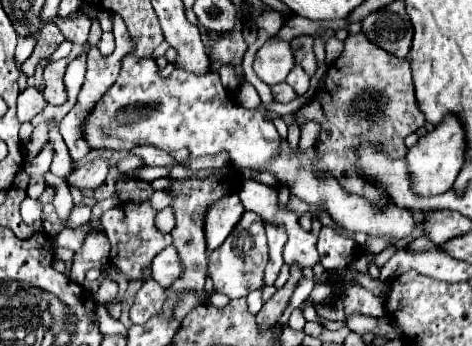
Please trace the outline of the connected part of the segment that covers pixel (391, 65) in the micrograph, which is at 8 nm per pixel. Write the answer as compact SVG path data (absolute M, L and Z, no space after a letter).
M362 33L346 39L344 53L326 71L324 87L320 87L310 103L298 111L296 119L298 125L308 119L314 119L322 125L322 133L316 143L320 153L316 171L330 171L346 191L364 195L376 205L386 205L388 199L378 195L372 183L354 175L356 159L350 159L352 155L348 153L348 147L352 147L356 143L356 135L360 135L370 141L380 141L392 157L406 155L404 137L426 125L426 117L422 115L414 95L410 63L372 45Z

